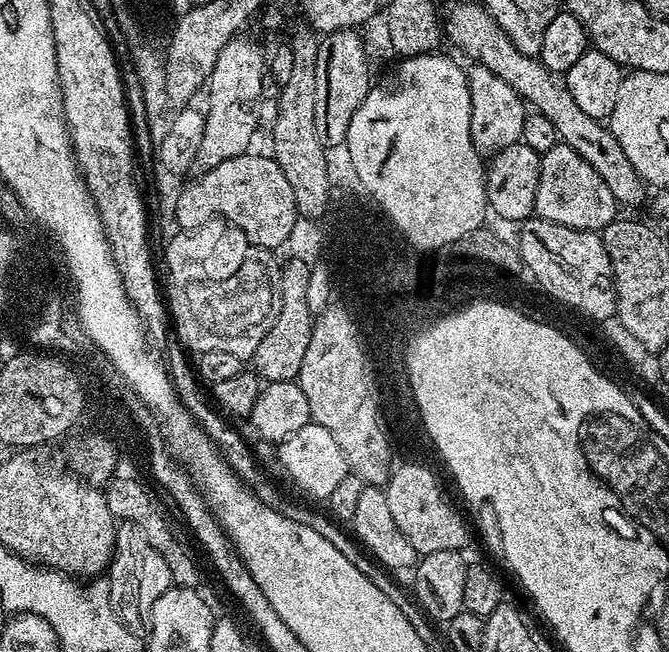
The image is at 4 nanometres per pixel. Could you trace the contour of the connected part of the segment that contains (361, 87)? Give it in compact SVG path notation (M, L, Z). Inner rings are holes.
M339 28L336 32L329 32L319 41L320 49L317 58L317 98L316 122L318 138L328 150L341 147L346 134L350 130L350 118L354 118L354 110L362 106L370 87L368 80L368 52L364 49L364 40L359 31L350 28Z

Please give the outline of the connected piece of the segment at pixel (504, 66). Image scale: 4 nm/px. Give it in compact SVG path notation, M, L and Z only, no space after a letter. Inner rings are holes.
M483 3L464 4L454 9L448 17L445 15L442 32L447 39L448 36L452 39L454 47L461 48L469 56L469 61L486 66L486 70L494 70L494 74L498 74L506 86L514 89L535 111L545 115L559 139L576 150L598 172L619 205L645 203L646 185L634 166L630 166L626 150L618 146L618 138L614 138L614 134L601 121L590 118L590 114L578 107L578 102L570 98L570 90L563 79L557 78L537 57L522 54L522 50L510 42L506 30L502 30L502 26L498 26L484 9Z

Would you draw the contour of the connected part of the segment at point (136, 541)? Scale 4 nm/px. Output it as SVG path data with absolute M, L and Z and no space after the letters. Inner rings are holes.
M127 522L121 523L116 529L116 546L112 554L112 562L106 572L108 589L110 590L110 606L114 614L128 628L139 629L139 624L145 623L146 618L151 617L154 602L166 594L166 590L173 587L170 566L150 546L146 534L142 534L140 528Z

